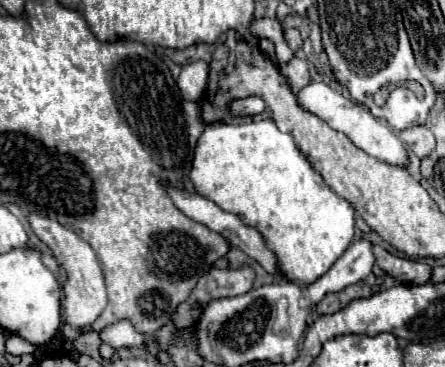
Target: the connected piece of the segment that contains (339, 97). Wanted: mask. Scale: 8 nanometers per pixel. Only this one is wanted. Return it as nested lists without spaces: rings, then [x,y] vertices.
[[[312,81],[310,85],[306,85],[306,87],[298,93],[298,101],[300,101],[300,105],[302,105],[306,111],[310,111],[310,113],[318,115],[320,119],[324,119],[332,129],[342,131],[344,135],[348,135],[350,141],[352,141],[356,147],[360,147],[362,151],[366,151],[368,155],[372,155],[372,157],[376,157],[376,159],[380,159],[380,161],[384,161],[384,163],[404,167],[404,169],[410,165],[408,151],[406,151],[404,143],[392,133],[392,129],[390,129],[386,123],[382,123],[380,119],[376,119],[376,117],[374,117],[366,107],[362,107],[360,103],[354,103],[354,101],[346,99],[342,93],[334,91],[332,87],[324,85],[324,83],[316,83],[316,81]]]

